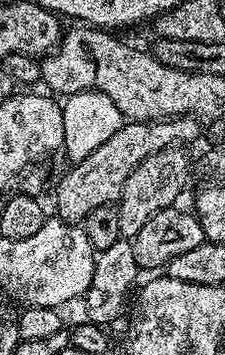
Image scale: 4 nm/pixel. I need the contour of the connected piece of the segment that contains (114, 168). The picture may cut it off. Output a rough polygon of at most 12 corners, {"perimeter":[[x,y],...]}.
{"perimeter":[[195,116],[125,122],[57,184],[56,215],[81,222],[121,199],[151,154],[189,146]]}

